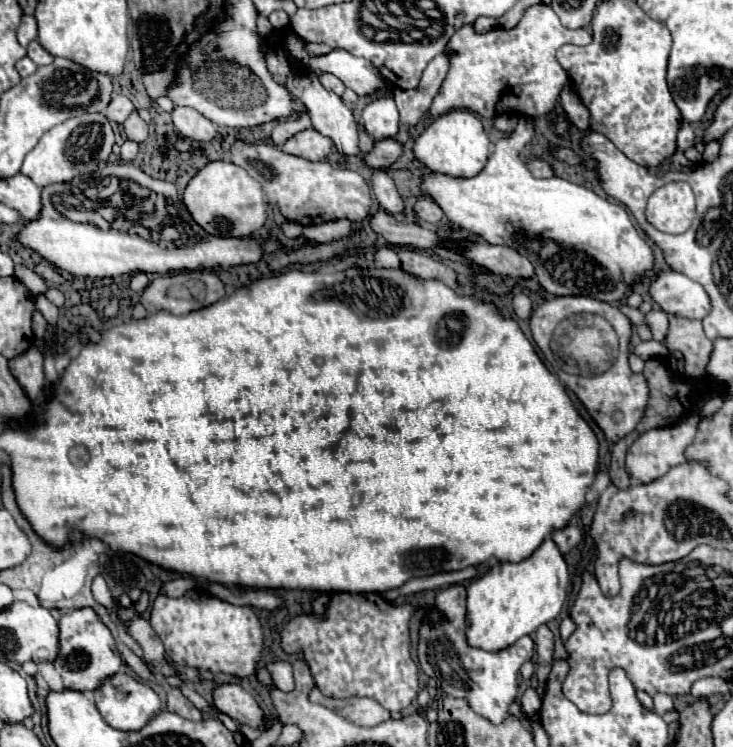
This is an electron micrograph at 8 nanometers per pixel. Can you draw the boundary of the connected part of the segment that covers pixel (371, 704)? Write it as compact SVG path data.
M312 689L310 701L324 705L344 719L348 719L354 725L374 727L390 719L390 711L386 711L382 705L378 705L374 699L362 699L362 697L350 697L350 699L330 699L324 697L318 689Z

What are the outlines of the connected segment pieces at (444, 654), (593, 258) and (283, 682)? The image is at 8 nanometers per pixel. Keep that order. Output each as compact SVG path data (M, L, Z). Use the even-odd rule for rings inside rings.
M456 585L454 589L442 589L436 595L436 609L448 617L448 623L440 627L422 625L418 641L420 669L440 681L442 689L450 697L468 701L468 705L494 725L504 723L510 717L510 705L518 695L518 671L524 661L534 657L532 637L522 639L522 647L510 647L498 653L474 649L466 643L466 589Z
M528 115L518 117L516 129L510 137L496 143L496 153L490 155L486 167L472 179L454 179L440 173L430 173L424 177L424 191L442 207L444 215L452 225L478 233L482 239L496 245L510 245L528 257L536 269L540 285L552 295L586 295L606 303L618 303L628 295L642 275L654 269L656 257L654 249L640 237L632 225L624 207L610 203L608 199L596 195L592 189L576 185L562 177L536 179L526 163L520 159L522 145L526 145L534 135L532 119Z
M274 661L266 665L266 669L272 673L274 684L284 692L294 689L294 676L292 665L288 661Z

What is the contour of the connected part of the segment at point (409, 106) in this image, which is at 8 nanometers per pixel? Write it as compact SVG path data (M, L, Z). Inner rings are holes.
M452 51L436 55L428 63L428 67L424 69L420 85L416 89L410 89L410 91L392 89L392 95L394 95L394 101L398 105L402 123L412 127L426 115L426 111L432 105L432 99L436 97L442 81L446 79L446 73L450 67L450 57L452 57Z

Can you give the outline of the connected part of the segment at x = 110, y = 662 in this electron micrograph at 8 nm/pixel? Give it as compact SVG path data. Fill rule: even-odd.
M74 609L60 619L60 655L54 661L54 667L60 673L64 687L72 691L94 691L104 679L120 671L122 659L116 651L114 639L92 609Z

